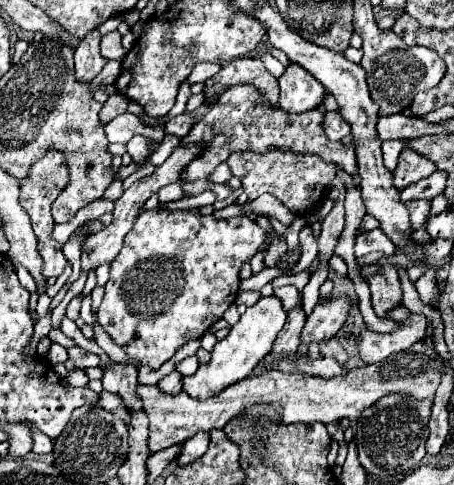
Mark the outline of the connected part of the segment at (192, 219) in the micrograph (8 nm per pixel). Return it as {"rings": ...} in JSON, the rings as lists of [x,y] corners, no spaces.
{"rings":[[[144,210],[124,236],[124,244],[116,260],[110,264],[110,280],[104,300],[98,308],[98,322],[110,338],[142,364],[158,370],[176,350],[202,334],[222,318],[226,308],[236,300],[240,276],[238,270],[248,262],[264,242],[264,230],[246,216],[218,220],[194,210]]]}

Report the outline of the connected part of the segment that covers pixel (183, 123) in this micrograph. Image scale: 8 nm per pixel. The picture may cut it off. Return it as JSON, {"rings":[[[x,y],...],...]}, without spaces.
{"rings":[[[182,112],[182,114],[178,114],[166,122],[166,134],[176,134],[182,138],[192,130],[194,124],[196,124],[196,120],[188,112]]]}

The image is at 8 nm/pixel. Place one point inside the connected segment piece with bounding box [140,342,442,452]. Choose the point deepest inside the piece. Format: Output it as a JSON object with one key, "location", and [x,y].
{"location":[173,419]}

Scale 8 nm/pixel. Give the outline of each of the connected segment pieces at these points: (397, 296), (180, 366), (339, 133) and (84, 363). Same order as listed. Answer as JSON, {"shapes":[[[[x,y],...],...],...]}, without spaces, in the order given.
{"shapes":[[[[376,264],[378,272],[366,276],[364,280],[372,292],[372,308],[374,312],[384,318],[388,310],[392,310],[402,300],[402,290],[398,282],[396,268],[392,264]]],[[[196,355],[189,356],[176,365],[176,370],[183,376],[194,374],[198,369],[198,358]]],[[[336,111],[324,112],[324,130],[328,134],[330,140],[342,140],[346,135],[350,134],[350,124],[340,116]]],[[[74,346],[67,349],[69,359],[72,360],[75,366],[79,369],[86,369],[88,367],[97,367],[100,359],[96,354],[87,352],[79,346]]]]}

